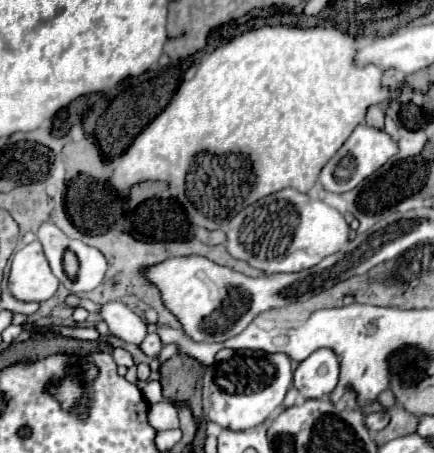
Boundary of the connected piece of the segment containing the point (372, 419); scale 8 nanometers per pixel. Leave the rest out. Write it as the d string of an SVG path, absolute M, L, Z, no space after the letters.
M375 412L375 414L369 414L369 416L365 418L365 424L367 424L369 430L379 432L379 430L383 430L383 428L389 424L389 414L387 414L387 412Z

